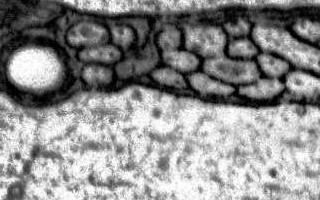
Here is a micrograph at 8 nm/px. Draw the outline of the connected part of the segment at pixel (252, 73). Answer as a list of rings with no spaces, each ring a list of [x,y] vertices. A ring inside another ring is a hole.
[[[227,55],[203,59],[201,71],[211,75],[213,79],[231,83],[235,87],[245,85],[245,83],[253,83],[261,77],[261,71],[253,59],[233,59]]]

